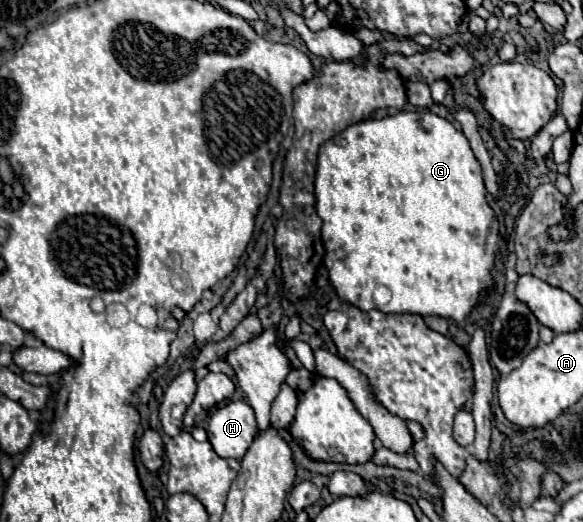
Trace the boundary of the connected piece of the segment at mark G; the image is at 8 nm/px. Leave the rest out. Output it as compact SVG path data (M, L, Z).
M399 111L396 115L390 115L384 119L366 119L366 121L354 123L352 127L332 137L328 143L324 143L324 147L320 147L314 185L316 185L316 211L318 211L318 217L322 219L322 239L328 245L328 253L324 261L328 267L328 277L336 293L340 295L340 299L364 311L370 311L370 309L378 309L383 313L408 311L408 313L418 313L422 317L440 315L454 321L464 321L464 317L480 301L482 289L492 287L490 269L494 265L498 243L500 243L498 219L494 211L488 207L484 197L486 189L482 181L480 163L474 157L464 133L458 131L448 119L438 117L430 111Z

